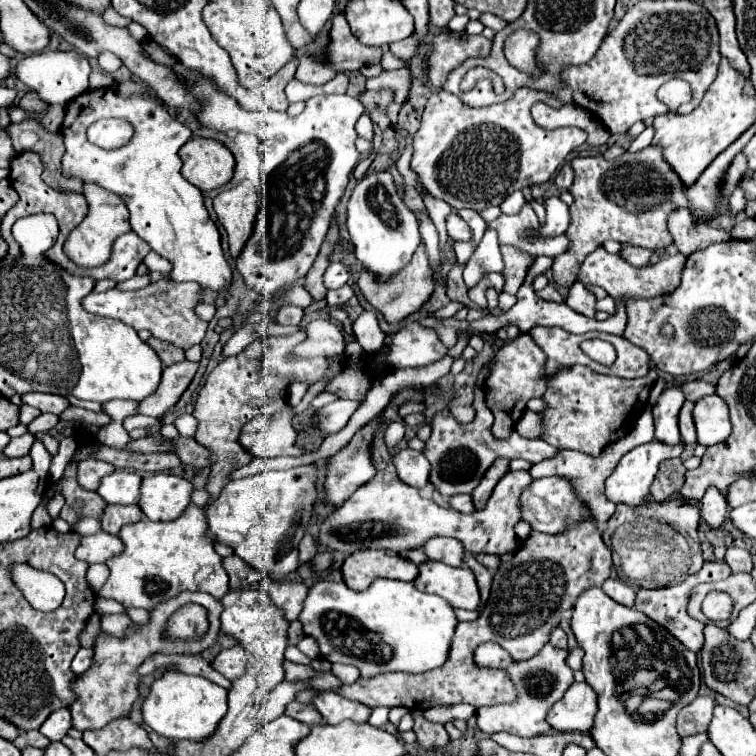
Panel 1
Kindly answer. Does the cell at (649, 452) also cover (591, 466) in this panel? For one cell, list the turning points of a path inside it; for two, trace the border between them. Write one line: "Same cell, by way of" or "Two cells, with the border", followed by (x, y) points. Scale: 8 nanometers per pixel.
Two cells, with the border (617, 506), (615, 503), (608, 501), (606, 497), (606, 479), (613, 473), (619, 461), (626, 453), (644, 443), (655, 440)

